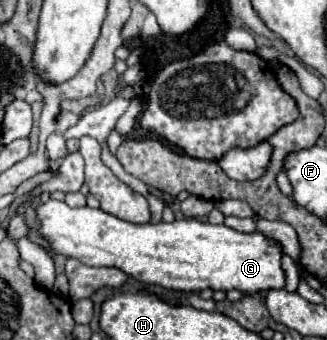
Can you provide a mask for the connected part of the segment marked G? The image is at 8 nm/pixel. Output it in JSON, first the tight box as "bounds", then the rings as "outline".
{"bounds":[34,198,284,294],"outline":[[[52,198],[48,202],[38,202],[34,210],[40,222],[38,232],[48,242],[48,252],[52,256],[62,254],[66,258],[76,258],[88,266],[114,266],[144,284],[156,284],[162,288],[182,290],[182,292],[202,292],[204,288],[228,292],[236,288],[244,294],[254,294],[254,292],[266,292],[272,288],[284,288],[284,272],[280,268],[282,248],[280,244],[276,244],[274,240],[268,240],[260,232],[242,234],[224,224],[214,226],[210,222],[200,222],[198,218],[182,218],[170,224],[166,222],[132,224],[100,208],[90,208],[90,206],[70,208],[66,202],[58,202]]]}

